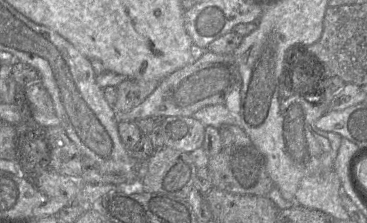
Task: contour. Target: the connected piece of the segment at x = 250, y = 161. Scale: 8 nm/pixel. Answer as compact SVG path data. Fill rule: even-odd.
M253 144L246 147L223 148L218 154L209 158L207 169L213 187L230 193L267 196L275 186L267 174L264 157Z

